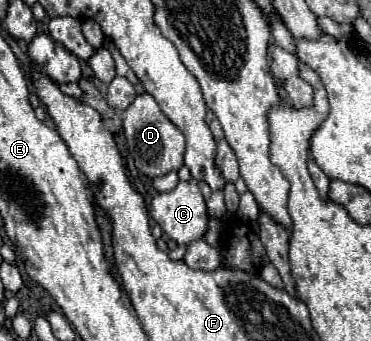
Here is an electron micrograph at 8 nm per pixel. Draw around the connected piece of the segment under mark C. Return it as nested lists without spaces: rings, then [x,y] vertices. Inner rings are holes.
[[[179,182],[175,190],[157,194],[151,200],[151,216],[177,244],[201,240],[207,232],[207,206],[197,182]]]

